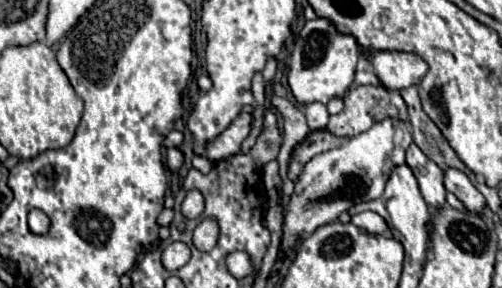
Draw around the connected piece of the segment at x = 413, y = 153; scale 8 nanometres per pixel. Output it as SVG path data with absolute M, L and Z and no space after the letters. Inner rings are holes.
M415 143L407 149L405 163L411 167L413 175L417 177L417 183L419 183L425 203L433 209L443 207L447 191L443 185L445 173L439 169L439 165L435 161L431 161L427 155L423 155L423 151Z

